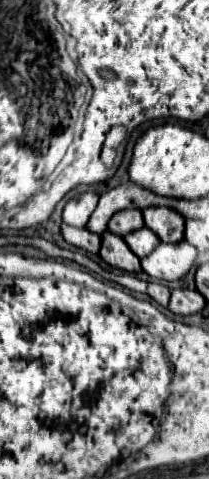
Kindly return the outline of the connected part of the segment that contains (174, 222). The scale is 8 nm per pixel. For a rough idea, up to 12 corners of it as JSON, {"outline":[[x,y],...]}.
{"outline":[[167,207],[143,209],[161,241],[181,241],[185,219]]}

